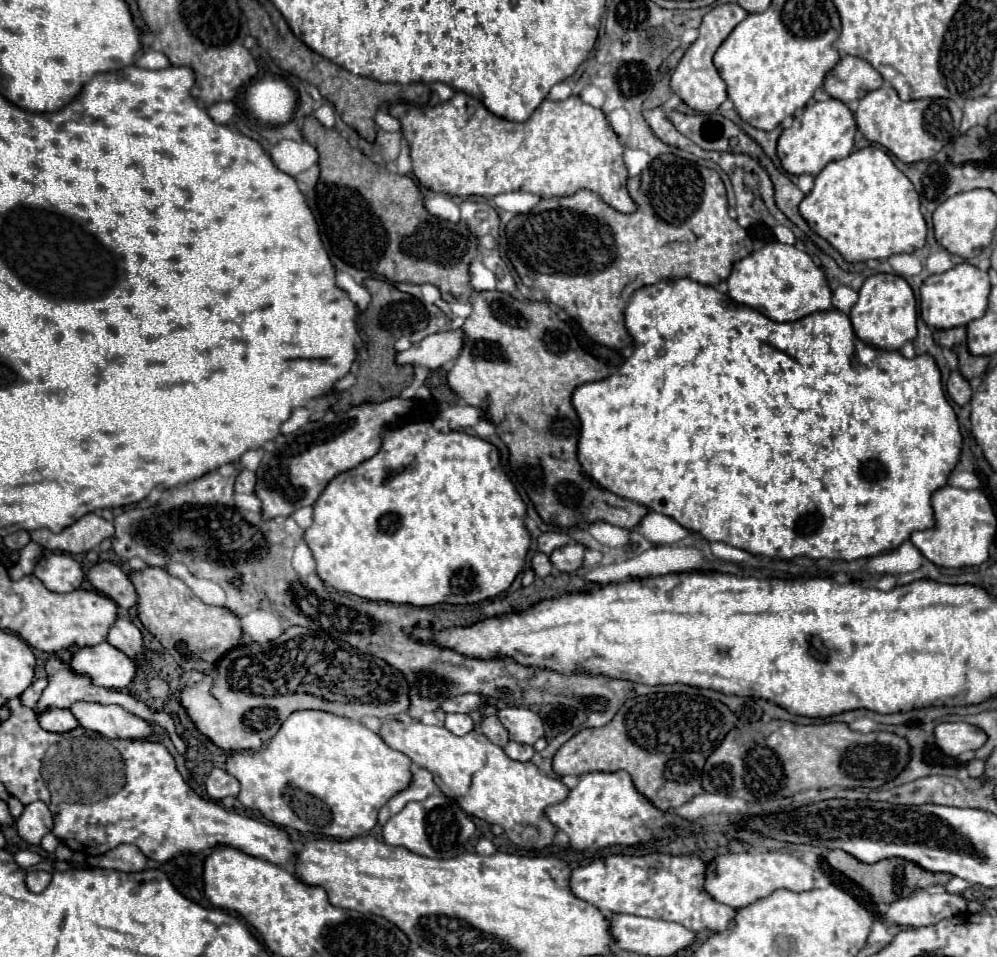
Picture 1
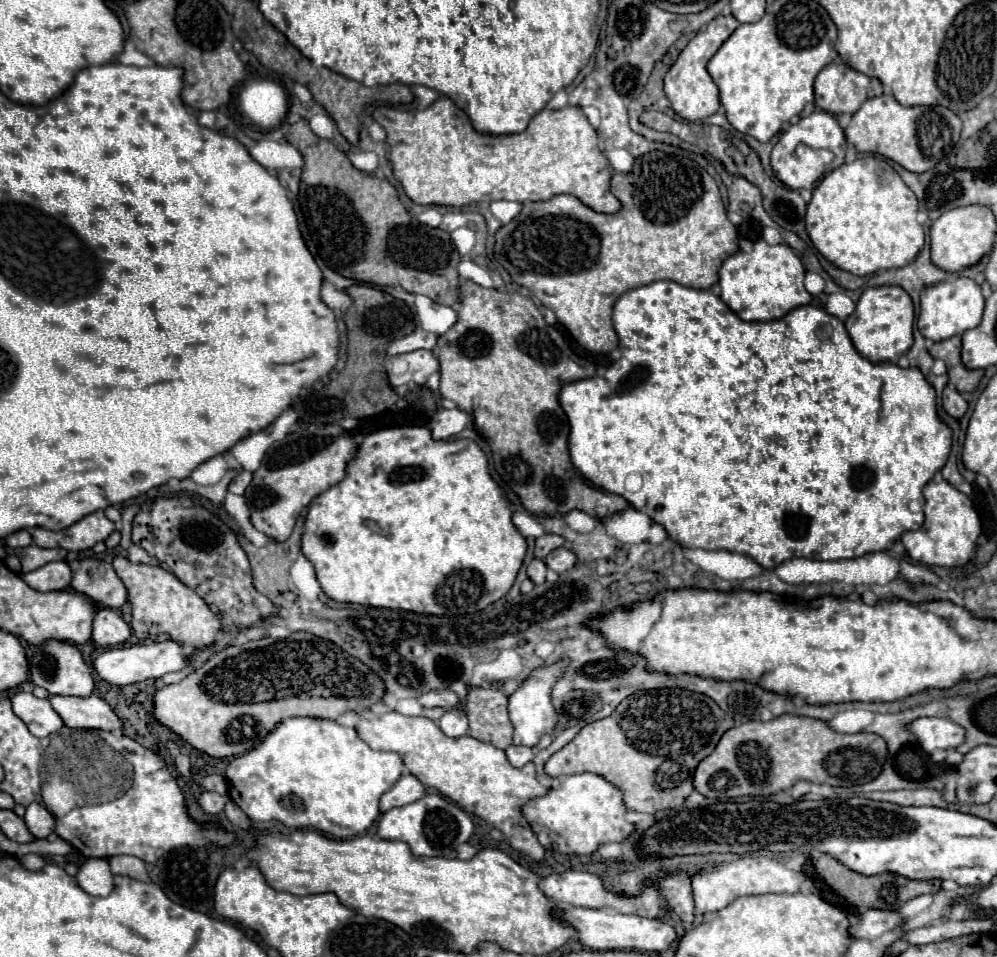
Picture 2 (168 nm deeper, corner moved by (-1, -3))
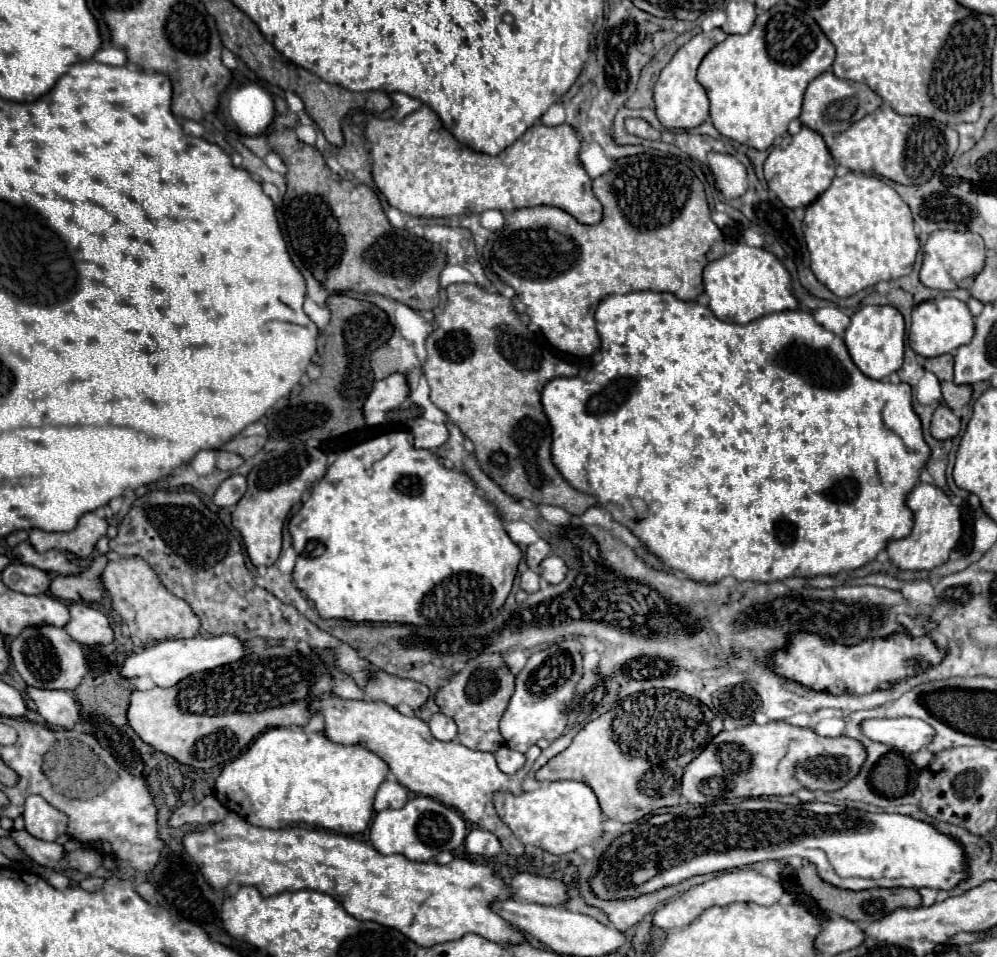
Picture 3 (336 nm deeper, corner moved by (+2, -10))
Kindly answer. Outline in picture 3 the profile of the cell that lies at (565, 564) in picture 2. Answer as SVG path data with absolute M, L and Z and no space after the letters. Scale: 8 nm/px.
M555 554L547 556L547 558L539 564L539 576L545 578L549 584L559 584L559 582L565 578L565 572L567 572L565 562L563 562L559 556L555 556Z

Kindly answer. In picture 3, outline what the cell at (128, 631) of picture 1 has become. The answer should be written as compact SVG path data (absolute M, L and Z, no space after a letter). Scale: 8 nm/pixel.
M69 604L69 614L71 618L65 624L65 630L73 636L73 640L87 646L109 644L113 640L113 630L103 612L89 604Z

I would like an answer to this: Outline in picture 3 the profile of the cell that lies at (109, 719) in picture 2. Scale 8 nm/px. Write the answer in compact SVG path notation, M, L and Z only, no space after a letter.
M27 686L25 696L37 704L37 712L53 726L73 728L77 724L77 700L67 690L41 690Z

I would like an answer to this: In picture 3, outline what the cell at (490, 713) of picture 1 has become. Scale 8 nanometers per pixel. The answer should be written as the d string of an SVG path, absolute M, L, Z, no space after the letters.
M481 652L469 658L463 670L453 672L449 680L437 690L435 704L441 708L445 716L451 716L457 724L457 742L473 748L497 752L503 744L499 734L499 720L513 696L515 674L509 670L501 652Z

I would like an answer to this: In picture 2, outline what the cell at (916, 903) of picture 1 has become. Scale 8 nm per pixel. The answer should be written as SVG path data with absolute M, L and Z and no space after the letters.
M870 909L856 917L850 927L850 935L854 939L876 939L886 931L904 925L900 911L884 911L884 909Z

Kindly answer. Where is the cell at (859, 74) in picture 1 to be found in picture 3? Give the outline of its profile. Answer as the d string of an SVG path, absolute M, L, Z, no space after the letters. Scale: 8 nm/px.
M823 72L807 86L805 100L803 100L803 112L799 120L803 126L811 128L813 132L821 136L827 136L827 134L835 136L839 132L845 132L849 126L853 126L855 122L859 122L861 118L865 118L879 106L881 106L881 98L867 84L841 80L833 76L833 72Z

